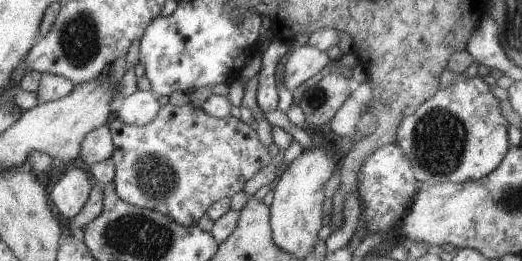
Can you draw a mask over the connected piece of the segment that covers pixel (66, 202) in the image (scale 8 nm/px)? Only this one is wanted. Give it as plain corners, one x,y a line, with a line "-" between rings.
67,167
53,180
49,199
65,219
73,218
87,200
92,179
81,167

